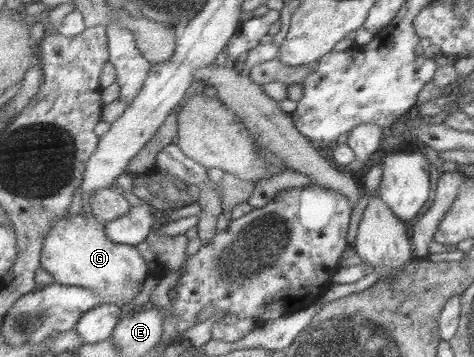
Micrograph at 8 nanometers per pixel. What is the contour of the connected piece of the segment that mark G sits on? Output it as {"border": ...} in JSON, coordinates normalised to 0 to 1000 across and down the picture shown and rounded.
{"border":[[[143,602],[103,653],[91,706],[91,751],[105,759],[122,793],[200,812],[219,832],[219,852],[274,854],[297,818],[308,776],[321,770],[295,697],[236,675],[226,658],[226,622],[198,605]]]}

